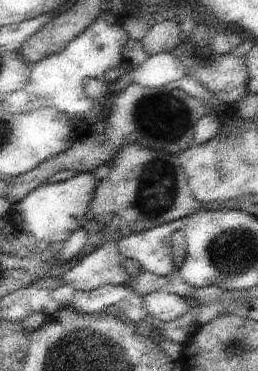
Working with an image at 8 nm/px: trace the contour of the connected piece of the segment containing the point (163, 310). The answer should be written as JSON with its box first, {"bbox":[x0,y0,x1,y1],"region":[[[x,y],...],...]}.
{"bbox":[143,290,191,322],"region":[[[163,290],[150,292],[143,296],[143,300],[150,319],[158,319],[162,322],[170,322],[184,316],[191,307],[185,297]]]}

